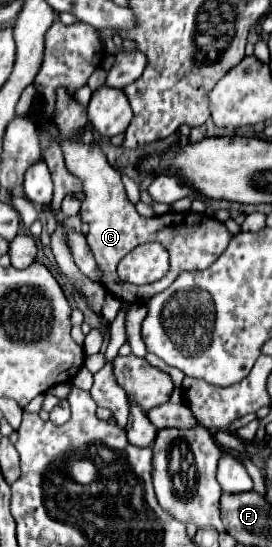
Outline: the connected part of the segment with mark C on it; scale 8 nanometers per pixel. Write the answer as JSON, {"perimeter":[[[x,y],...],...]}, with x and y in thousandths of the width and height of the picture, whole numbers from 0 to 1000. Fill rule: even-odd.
{"perimeter":[[[239,165],[210,168],[202,223],[239,252],[224,274],[232,274],[246,307],[313,333],[305,336],[313,366],[298,373],[290,391],[298,391],[298,402],[327,410],[320,446],[371,494],[371,519],[386,523],[393,537],[408,537],[430,548],[467,552],[467,556],[540,556],[570,537],[585,537],[592,530],[614,530],[614,523],[636,519],[636,512],[658,505],[665,494],[746,494],[746,490],[776,486],[776,479],[790,479],[790,472],[805,472],[805,464],[820,464],[820,457],[835,457],[835,442],[849,439],[849,428],[827,417],[827,410],[805,406],[798,399],[768,399],[754,391],[724,391],[702,384],[695,388],[614,388],[614,391],[563,395],[563,399],[511,395],[496,377],[474,369],[474,362],[460,355],[438,314],[415,303],[401,303],[371,271],[349,260],[298,263],[283,256],[283,241],[305,230],[320,230],[320,205],[290,194],[290,186],[276,179],[261,183]],[[533,442],[592,442],[621,457],[621,468],[636,472],[636,494],[621,494],[621,501],[607,508],[533,519],[533,523],[467,519],[430,505],[430,483],[496,450],[533,446]]]}

